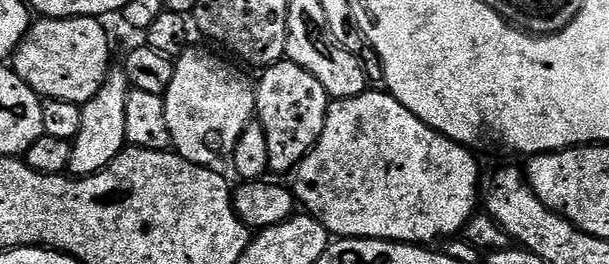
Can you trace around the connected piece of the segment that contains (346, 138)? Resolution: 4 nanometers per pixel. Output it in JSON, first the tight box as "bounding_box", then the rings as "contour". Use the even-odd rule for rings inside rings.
{"bounding_box":[293,90,481,246],"contour":[[[368,90],[359,96],[345,98],[344,100],[332,99],[327,106],[327,121],[323,127],[321,138],[315,143],[315,147],[293,173],[293,196],[296,201],[304,204],[306,211],[314,216],[316,220],[325,225],[328,233],[335,238],[346,238],[348,240],[394,240],[396,244],[418,244],[420,246],[434,245],[434,240],[440,242],[448,238],[455,238],[466,228],[472,216],[476,215],[478,206],[481,204],[481,184],[479,188],[479,164],[475,161],[476,153],[472,149],[465,148],[450,140],[448,136],[442,136],[437,130],[433,130],[421,118],[414,116],[397,98],[393,98],[390,92],[380,90]]]}

